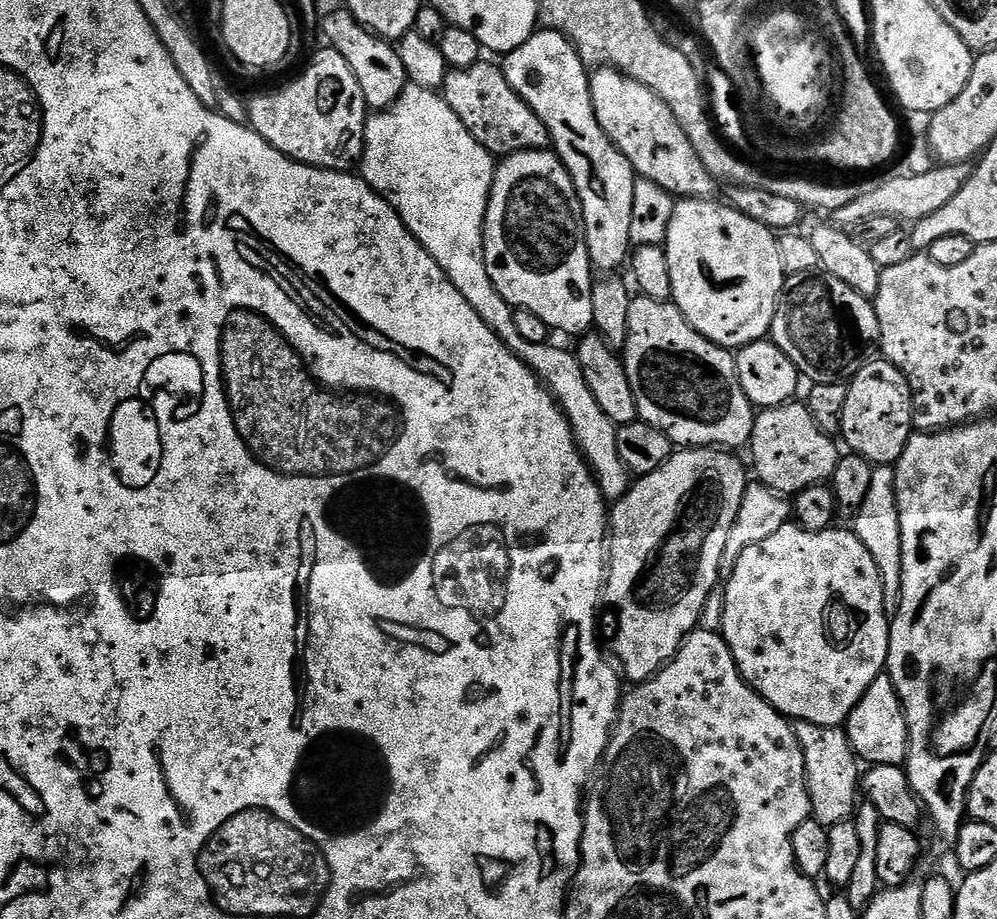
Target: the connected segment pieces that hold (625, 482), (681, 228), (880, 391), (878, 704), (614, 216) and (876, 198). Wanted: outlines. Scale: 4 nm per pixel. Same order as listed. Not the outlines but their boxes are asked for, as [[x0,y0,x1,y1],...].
[[362,82,630,502],[666,198,786,350],[840,358,914,466],[846,674,908,765],[502,30,638,274],[831,164,970,230]]

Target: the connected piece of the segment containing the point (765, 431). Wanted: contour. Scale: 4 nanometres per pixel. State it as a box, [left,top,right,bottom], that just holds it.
[750,403,842,494]

